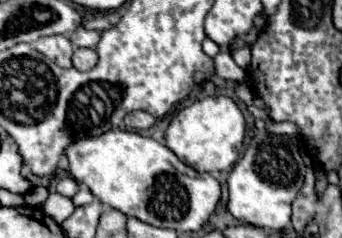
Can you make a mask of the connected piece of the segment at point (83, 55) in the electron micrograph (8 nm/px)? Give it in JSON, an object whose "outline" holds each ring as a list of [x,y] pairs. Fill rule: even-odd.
{"outline":[[[76,47],[74,49],[74,55],[72,55],[72,65],[80,71],[88,71],[96,65],[98,61],[98,55],[94,49],[84,49],[84,47]]]}

